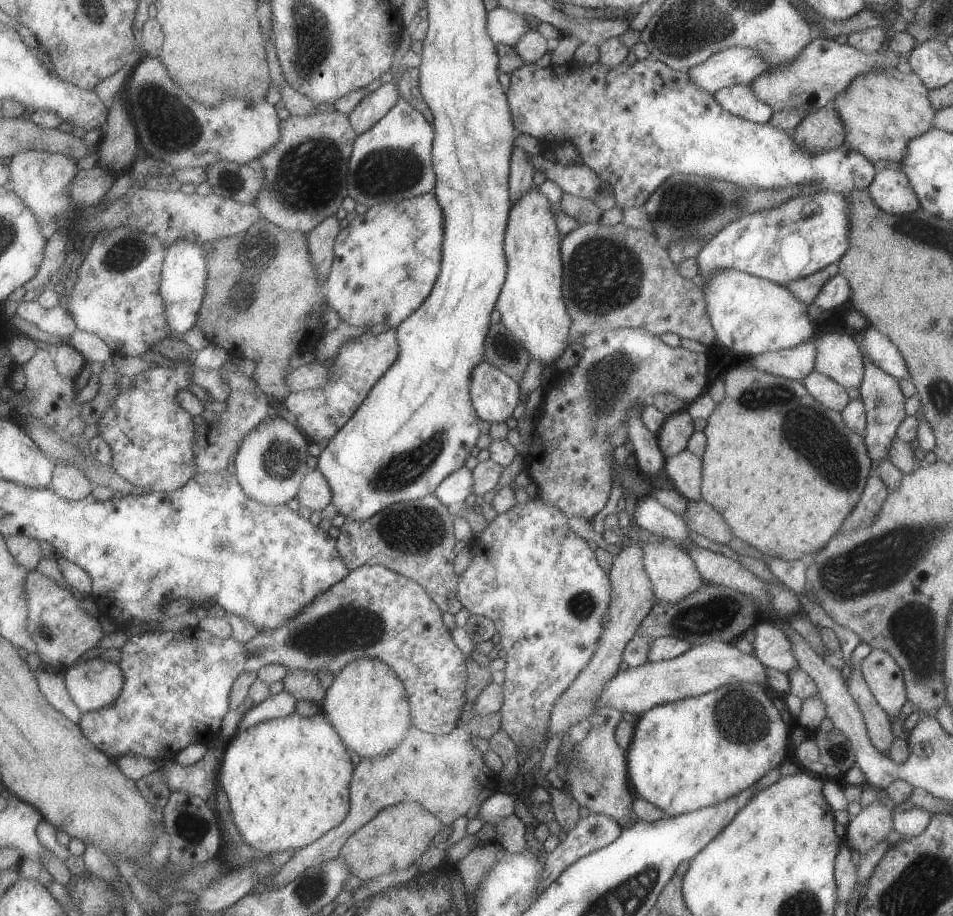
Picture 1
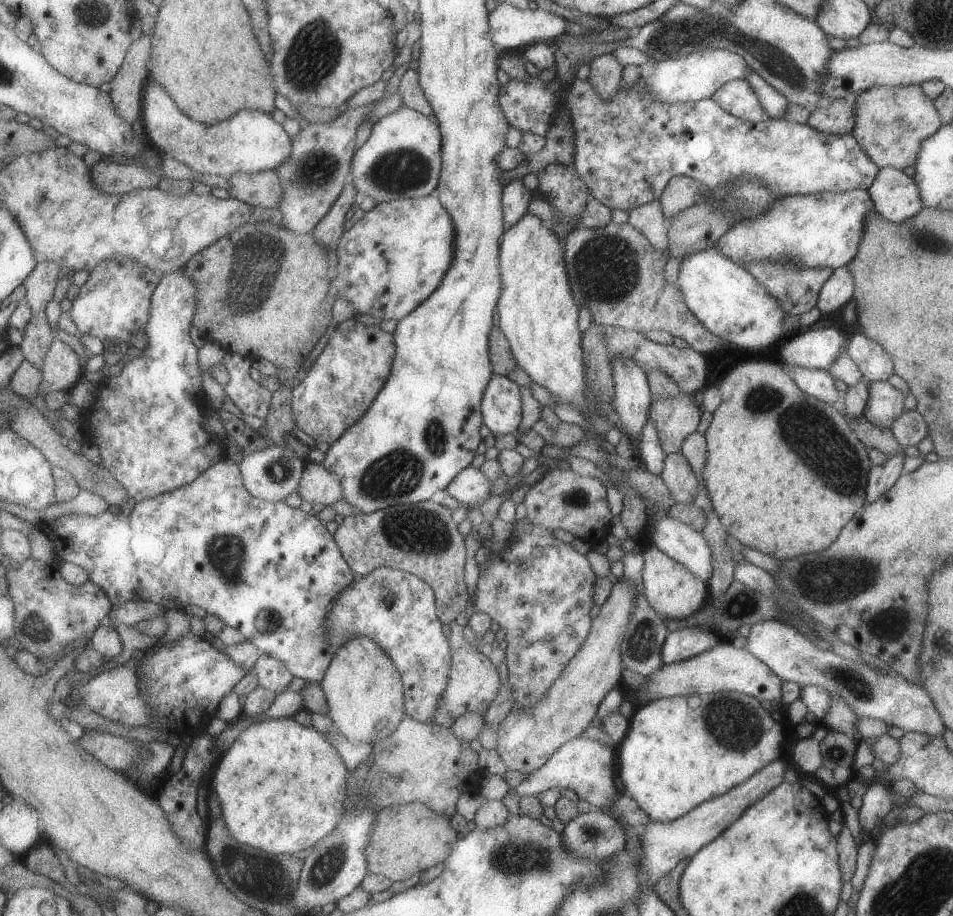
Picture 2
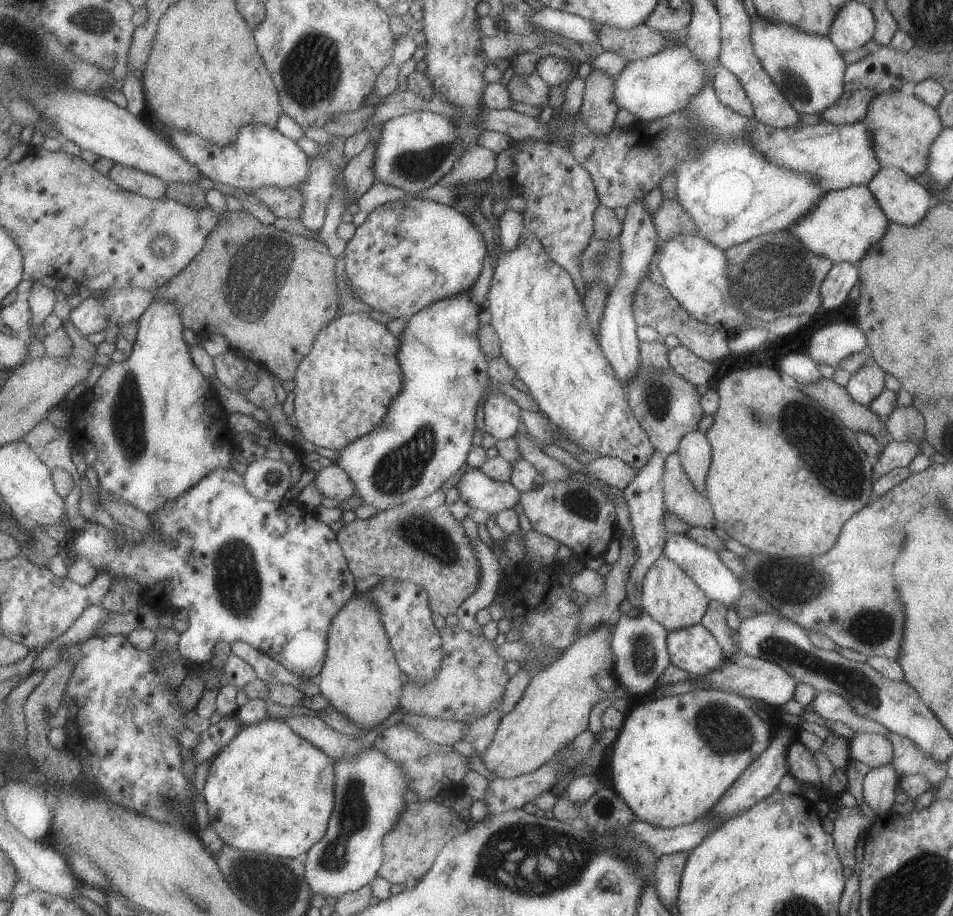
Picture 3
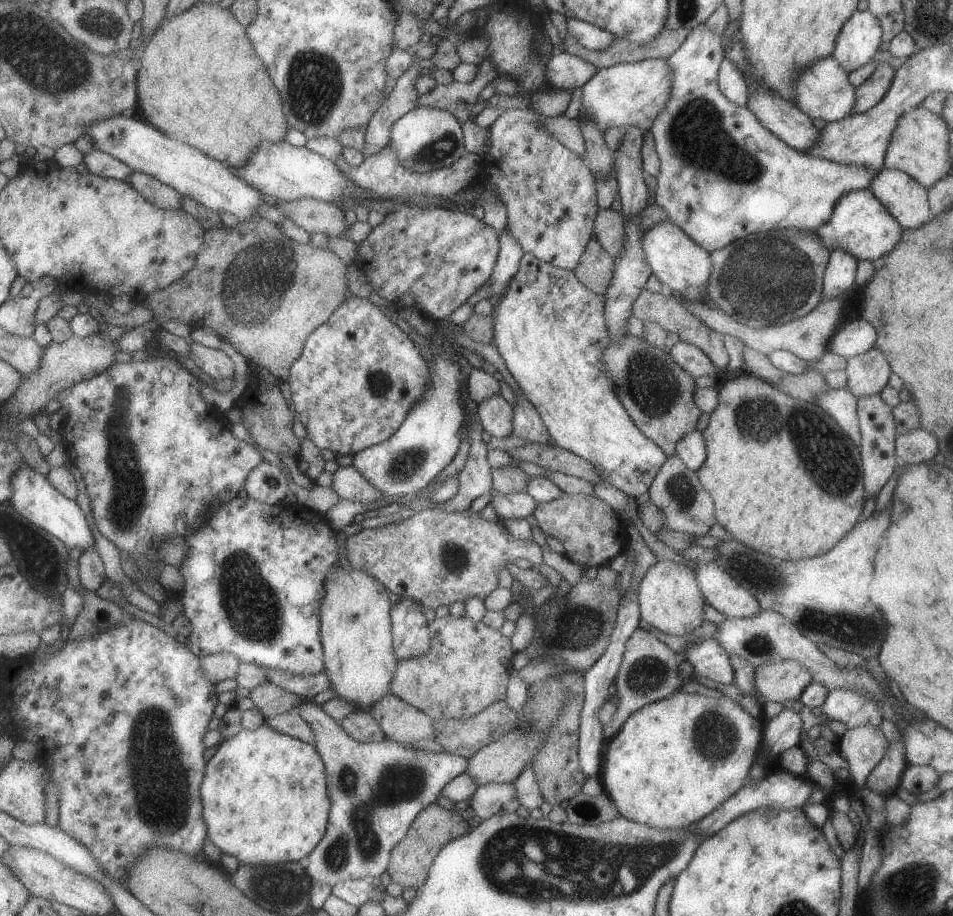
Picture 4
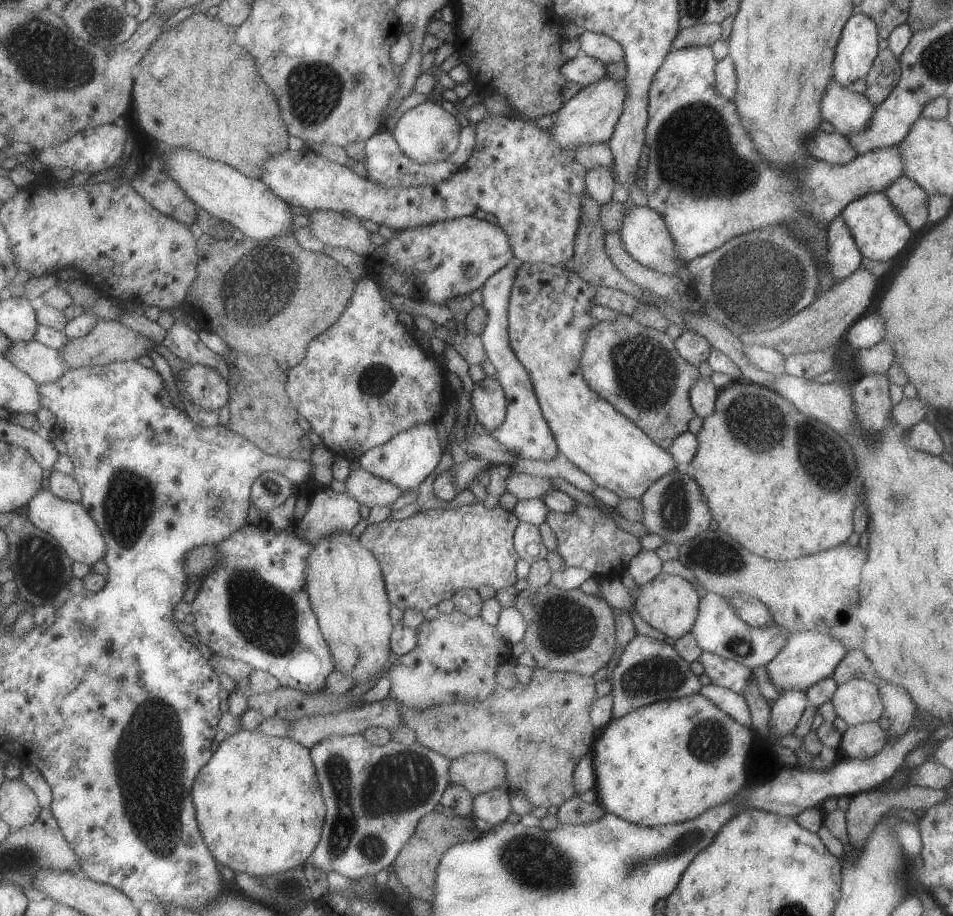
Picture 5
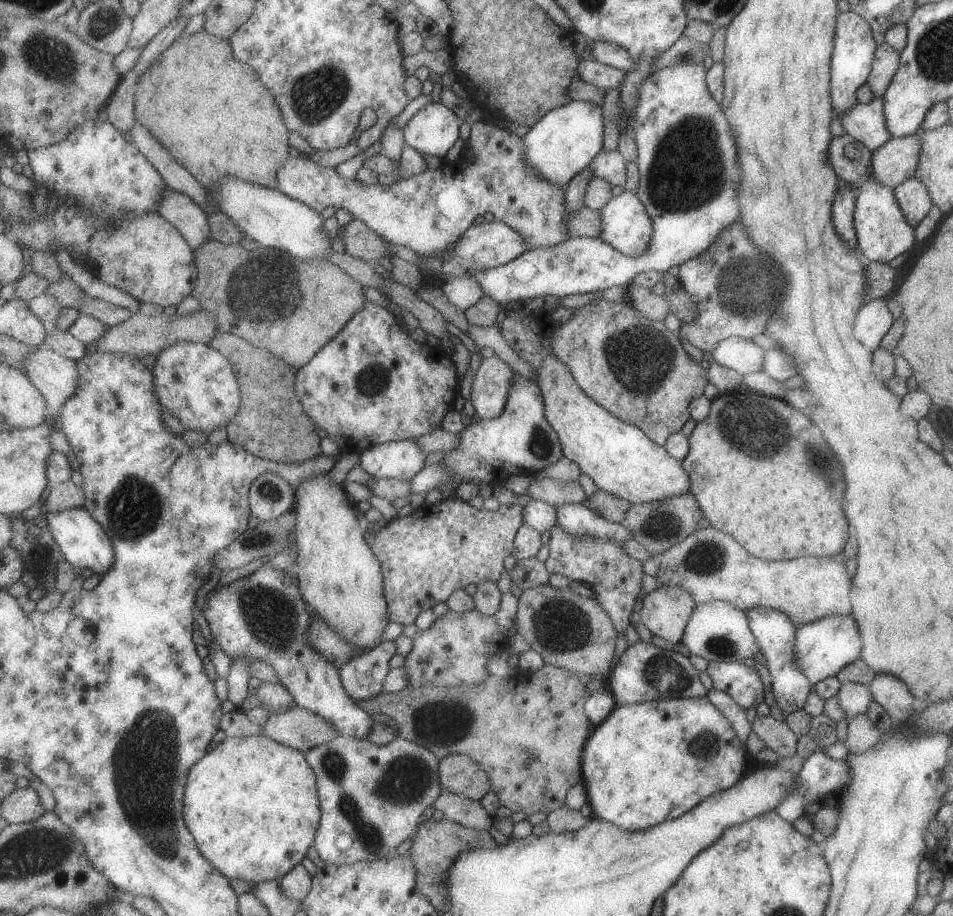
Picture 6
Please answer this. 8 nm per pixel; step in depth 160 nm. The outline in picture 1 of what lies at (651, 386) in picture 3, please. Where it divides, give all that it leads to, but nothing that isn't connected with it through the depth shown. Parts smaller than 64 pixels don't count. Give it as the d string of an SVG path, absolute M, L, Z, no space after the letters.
M686 408L666 417L656 434L656 440L662 455L665 458L672 457L685 449L693 431L692 419L687 414Z

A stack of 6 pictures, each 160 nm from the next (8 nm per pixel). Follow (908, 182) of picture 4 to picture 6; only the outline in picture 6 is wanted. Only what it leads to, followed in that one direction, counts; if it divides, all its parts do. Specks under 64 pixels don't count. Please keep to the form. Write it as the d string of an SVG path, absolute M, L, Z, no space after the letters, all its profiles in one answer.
M905 180L893 189L893 193L906 224L911 227L917 226L931 209L932 201L919 180Z

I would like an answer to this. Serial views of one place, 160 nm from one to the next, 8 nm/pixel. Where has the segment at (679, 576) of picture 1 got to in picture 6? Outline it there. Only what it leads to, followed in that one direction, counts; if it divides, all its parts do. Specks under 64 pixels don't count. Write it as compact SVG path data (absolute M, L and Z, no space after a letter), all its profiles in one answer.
M663 584L641 600L640 625L645 626L652 636L674 645L682 640L695 606L693 598L683 588L677 584Z

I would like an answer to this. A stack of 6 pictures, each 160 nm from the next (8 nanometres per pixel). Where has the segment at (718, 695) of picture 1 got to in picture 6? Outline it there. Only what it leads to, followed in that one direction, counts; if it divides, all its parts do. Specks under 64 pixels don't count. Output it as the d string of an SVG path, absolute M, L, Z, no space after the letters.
M706 696L699 698L676 698L676 699L649 699L646 702L635 702L635 704L621 704L615 706L601 724L594 727L592 736L589 736L588 744L584 749L584 784L587 794L587 803L593 817L597 820L605 820L609 824L623 828L627 832L644 831L667 820L674 820L688 812L693 806L701 803L711 794L727 790L740 780L744 775L747 752L744 746L737 740L735 732L731 729L729 722L718 712L707 700Z

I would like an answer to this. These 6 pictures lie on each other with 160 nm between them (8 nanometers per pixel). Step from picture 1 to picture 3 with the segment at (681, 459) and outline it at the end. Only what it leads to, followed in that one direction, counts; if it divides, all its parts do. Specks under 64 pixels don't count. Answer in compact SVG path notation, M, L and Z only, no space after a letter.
M669 453L661 475L664 507L689 526L714 528L710 502L700 495L683 472L678 453Z

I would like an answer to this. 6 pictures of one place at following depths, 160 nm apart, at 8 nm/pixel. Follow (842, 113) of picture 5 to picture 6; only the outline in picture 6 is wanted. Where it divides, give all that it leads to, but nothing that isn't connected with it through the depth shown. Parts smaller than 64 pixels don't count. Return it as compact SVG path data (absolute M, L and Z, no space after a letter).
M874 98L869 104L855 106L839 117L843 130L857 143L873 153L891 138L885 125L882 98Z

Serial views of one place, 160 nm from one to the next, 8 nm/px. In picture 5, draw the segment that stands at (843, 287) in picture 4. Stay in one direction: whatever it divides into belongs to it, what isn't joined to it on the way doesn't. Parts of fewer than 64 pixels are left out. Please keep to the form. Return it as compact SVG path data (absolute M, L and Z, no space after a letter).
M839 215L829 223L826 239L826 269L833 281L845 280L860 267L863 256Z

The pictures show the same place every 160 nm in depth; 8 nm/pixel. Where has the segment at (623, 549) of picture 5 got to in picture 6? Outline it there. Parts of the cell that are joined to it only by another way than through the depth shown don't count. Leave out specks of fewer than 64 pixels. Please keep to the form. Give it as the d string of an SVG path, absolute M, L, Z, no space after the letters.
M557 525L550 531L552 539L548 544L550 555L545 564L548 572L567 577L571 581L588 583L597 604L601 604L601 609L612 620L612 624L617 630L617 647L613 652L615 663L619 656L627 649L629 644L625 638L625 628L630 625L630 615L633 612L633 604L637 598L643 578L641 563L633 558L629 558L623 550L619 541L597 540L591 536L573 536L569 532L563 532L561 526Z

